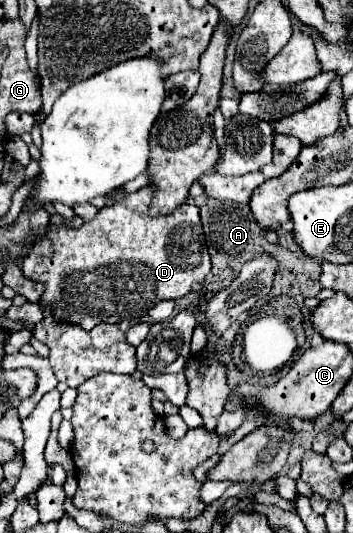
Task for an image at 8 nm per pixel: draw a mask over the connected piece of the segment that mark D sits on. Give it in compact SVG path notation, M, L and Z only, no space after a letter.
M147 185L135 193L129 193L123 201L103 207L93 221L83 223L77 229L49 225L47 233L39 237L39 241L35 241L35 245L23 261L21 271L29 279L45 283L41 305L53 307L55 319L77 323L83 329L93 329L97 323L103 321L119 323L127 319L135 323L141 317L145 317L155 303L163 299L185 297L191 291L193 283L201 283L209 275L211 261L197 205L181 205L171 215L151 217L149 205L155 191L157 189L153 185Z

